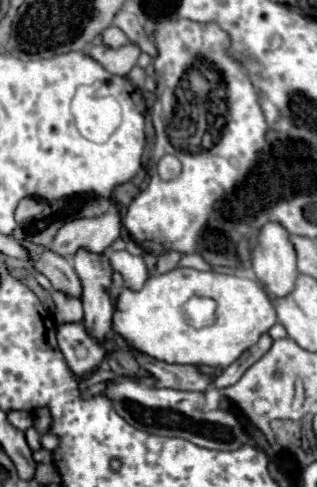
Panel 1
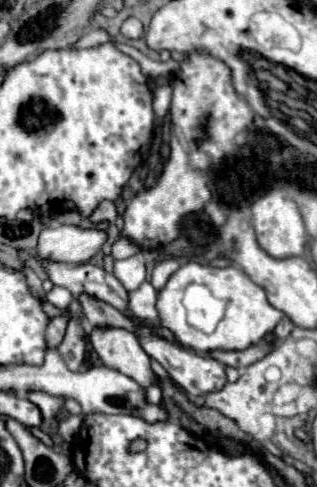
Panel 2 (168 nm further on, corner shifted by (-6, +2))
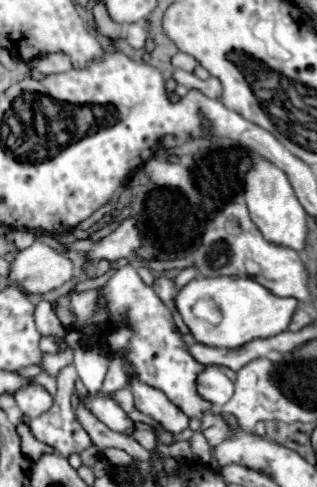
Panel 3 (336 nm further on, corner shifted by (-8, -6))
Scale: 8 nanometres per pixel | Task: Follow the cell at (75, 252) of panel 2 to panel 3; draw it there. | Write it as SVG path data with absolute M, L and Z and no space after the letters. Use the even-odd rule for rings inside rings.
M34 242L30 248L20 250L16 254L16 260L12 262L10 280L16 282L28 294L44 294L44 292L68 282L72 278L72 272L74 272L74 264L68 256L56 252L52 246L48 246L44 242Z

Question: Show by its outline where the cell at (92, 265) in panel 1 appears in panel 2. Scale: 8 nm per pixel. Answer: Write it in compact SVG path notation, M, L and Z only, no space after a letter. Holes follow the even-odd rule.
M94 328L90 332L90 342L104 366L130 376L142 384L144 390L152 384L158 384L158 376L150 368L150 356L142 350L132 332L120 328Z

